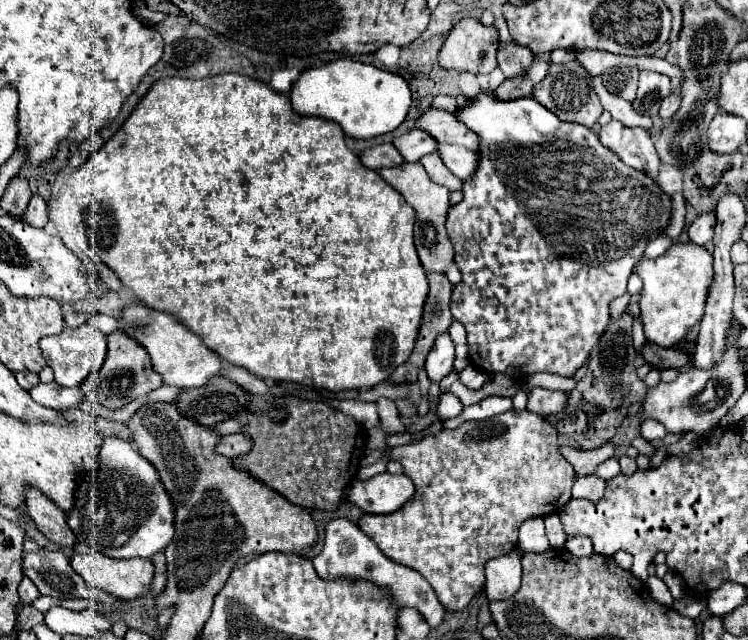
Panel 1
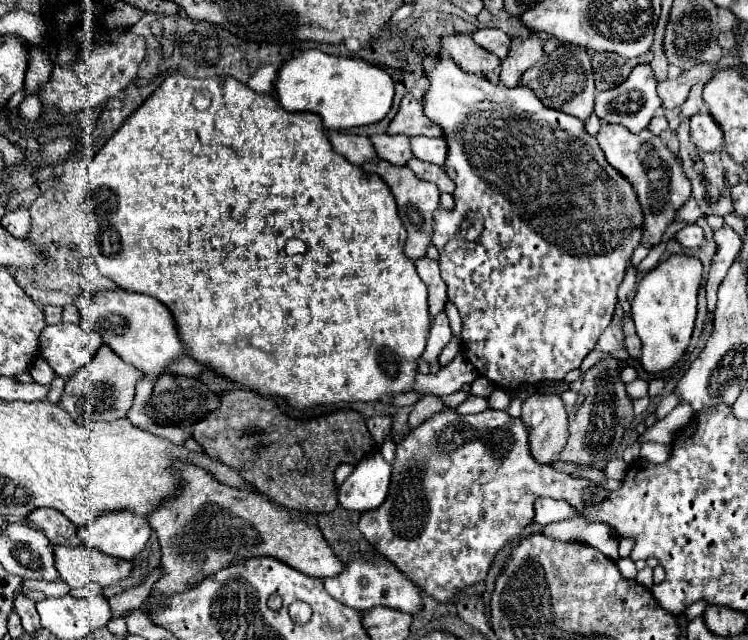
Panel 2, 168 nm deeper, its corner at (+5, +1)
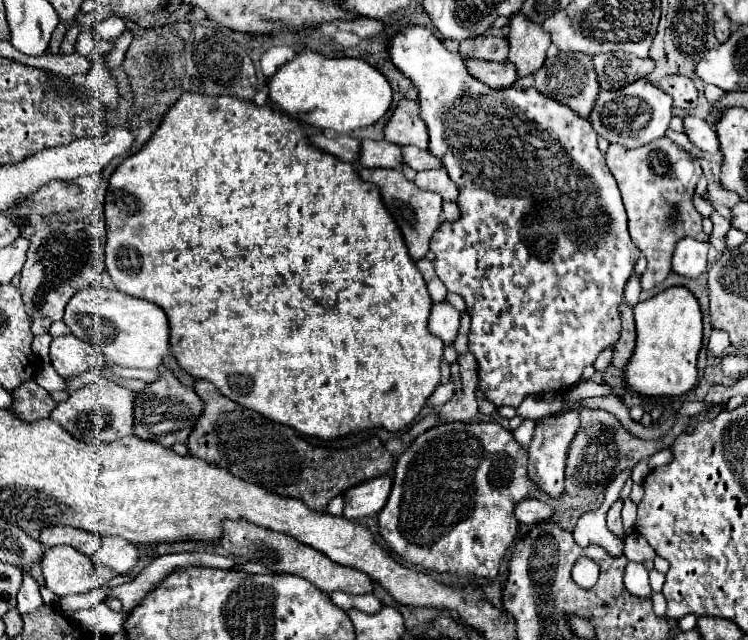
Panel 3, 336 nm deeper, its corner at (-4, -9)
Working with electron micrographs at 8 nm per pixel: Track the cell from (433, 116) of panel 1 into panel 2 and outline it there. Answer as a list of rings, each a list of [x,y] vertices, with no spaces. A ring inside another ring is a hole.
[[[412,94],[402,98],[400,110],[388,126],[388,134],[406,134],[406,136],[444,136],[444,130],[430,122],[424,116],[424,106]]]

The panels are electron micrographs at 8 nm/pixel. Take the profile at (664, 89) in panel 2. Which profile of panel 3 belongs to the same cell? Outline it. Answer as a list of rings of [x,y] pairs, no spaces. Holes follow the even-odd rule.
[[[665,76],[657,84],[663,92],[667,92],[673,98],[673,106],[677,108],[693,108],[697,102],[697,88],[691,78],[687,76]]]

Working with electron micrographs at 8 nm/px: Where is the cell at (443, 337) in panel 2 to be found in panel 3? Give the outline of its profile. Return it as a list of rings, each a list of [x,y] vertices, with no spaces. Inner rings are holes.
[[[437,302],[431,306],[429,330],[433,334],[437,334],[445,344],[449,344],[457,336],[459,318],[461,318],[461,314],[453,306],[449,306],[449,302]]]

